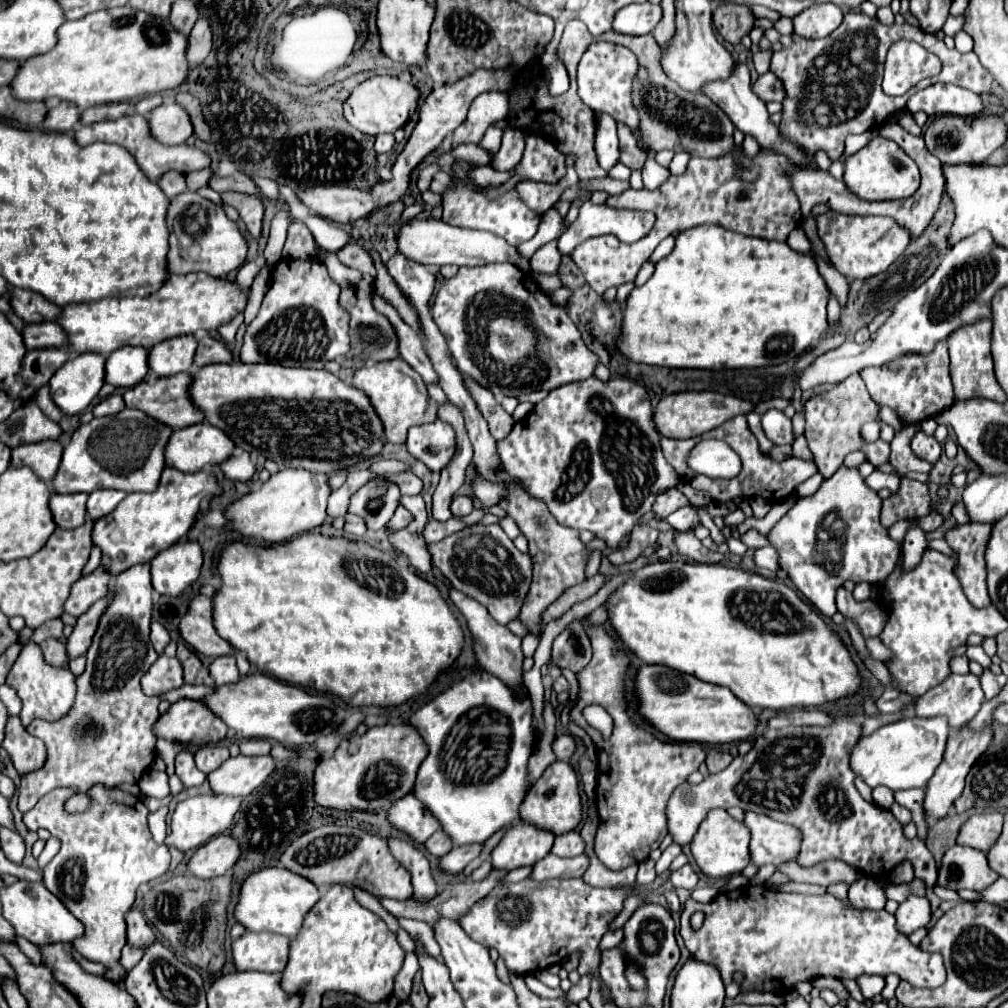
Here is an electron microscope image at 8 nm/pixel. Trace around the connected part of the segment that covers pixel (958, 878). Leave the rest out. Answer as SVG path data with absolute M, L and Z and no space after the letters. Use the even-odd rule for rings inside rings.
M953 845L945 851L939 867L937 885L957 889L973 889L983 891L989 887L999 875L987 865L987 857L983 851L973 847Z

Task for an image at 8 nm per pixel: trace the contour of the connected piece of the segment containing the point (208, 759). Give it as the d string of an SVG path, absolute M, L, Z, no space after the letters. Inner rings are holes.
M205 745L199 747L199 751L195 753L195 763L205 775L215 771L227 759L229 759L229 749L223 745Z

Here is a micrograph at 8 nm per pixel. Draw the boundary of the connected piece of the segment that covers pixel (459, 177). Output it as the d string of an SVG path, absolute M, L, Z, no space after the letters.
M455 159L453 161L453 171L451 171L451 181L453 187L445 189L441 193L441 201L443 201L443 221L455 227L473 227L473 229L481 229L481 231L489 231L497 237L503 237L509 245L519 245L523 241L529 241L535 233L537 233L537 225L541 221L541 215L531 211L521 199L517 189L509 189L503 195L497 195L495 199L489 199L487 195L481 193L481 189L471 181L471 171L477 165L463 161L463 159Z

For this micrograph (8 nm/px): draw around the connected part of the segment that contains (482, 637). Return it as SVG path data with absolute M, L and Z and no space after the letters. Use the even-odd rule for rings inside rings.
M451 587L451 591L449 591L449 599L453 601L453 605L459 609L459 613L461 613L461 615L465 617L465 621L467 621L467 629L471 631L473 651L475 651L477 663L479 663L485 671L489 671L489 673L497 675L499 679L503 679L509 687L519 689L521 683L523 683L523 681L521 681L521 673L523 673L523 669L521 669L521 663L523 663L521 639L519 639L517 635L513 635L507 627L495 623L493 617L489 615L489 611L487 611L479 601L473 601L471 597L463 595L461 591L457 591L457 589L453 589L453 587Z

